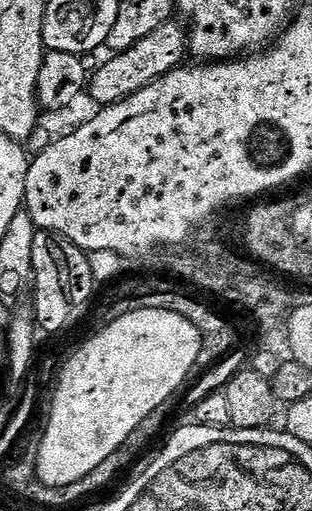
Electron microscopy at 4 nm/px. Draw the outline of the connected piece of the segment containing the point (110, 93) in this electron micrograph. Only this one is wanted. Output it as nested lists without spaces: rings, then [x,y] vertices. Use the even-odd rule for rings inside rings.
[[[172,19],[169,21],[166,21],[165,24],[162,24],[161,27],[157,27],[156,31],[153,31],[152,34],[147,35],[144,37],[144,39],[141,39],[138,41],[137,44],[134,44],[133,47],[126,49],[126,51],[114,54],[113,56],[109,57],[109,60],[107,60],[96,72],[95,70],[90,74],[89,80],[88,80],[88,88],[87,93],[88,96],[95,100],[95,102],[98,103],[100,107],[106,107],[109,105],[115,105],[117,102],[121,102],[129,97],[129,95],[136,94],[137,91],[143,90],[146,86],[149,85],[149,83],[156,81],[157,78],[164,77],[167,73],[171,73],[172,70],[178,68],[184,61],[182,61],[183,57],[186,58],[186,51],[189,47],[189,35],[186,31],[186,28],[183,26],[183,28],[177,23],[178,20]]]

